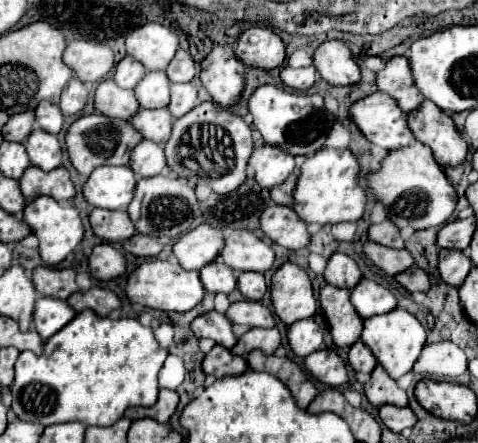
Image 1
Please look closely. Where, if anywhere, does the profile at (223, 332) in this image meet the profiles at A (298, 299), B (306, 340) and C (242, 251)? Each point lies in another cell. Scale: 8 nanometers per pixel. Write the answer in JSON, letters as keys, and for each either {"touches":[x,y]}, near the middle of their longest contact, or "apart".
{"A":"apart","B":"apart","C":"apart"}

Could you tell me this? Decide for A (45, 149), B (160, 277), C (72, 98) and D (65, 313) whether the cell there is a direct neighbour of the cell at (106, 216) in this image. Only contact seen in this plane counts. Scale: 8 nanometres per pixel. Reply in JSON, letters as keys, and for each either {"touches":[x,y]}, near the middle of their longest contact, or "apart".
{"A":"apart","B":"apart","C":"apart","D":"apart"}

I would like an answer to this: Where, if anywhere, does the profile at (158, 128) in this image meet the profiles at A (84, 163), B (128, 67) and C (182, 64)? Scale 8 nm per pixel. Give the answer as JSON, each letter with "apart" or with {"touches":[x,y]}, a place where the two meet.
{"A":{"touches":[136,129]},"B":"apart","C":"apart"}

